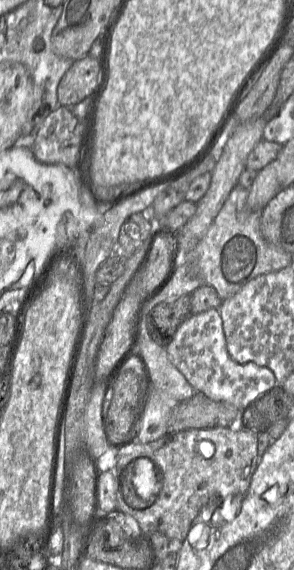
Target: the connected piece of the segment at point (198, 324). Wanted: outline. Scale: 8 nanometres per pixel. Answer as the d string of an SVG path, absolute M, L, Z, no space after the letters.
M218 309L191 314L179 326L165 348L172 364L196 392L212 400L235 406L240 411L277 386L275 375L269 368L253 362L241 364L230 357Z

